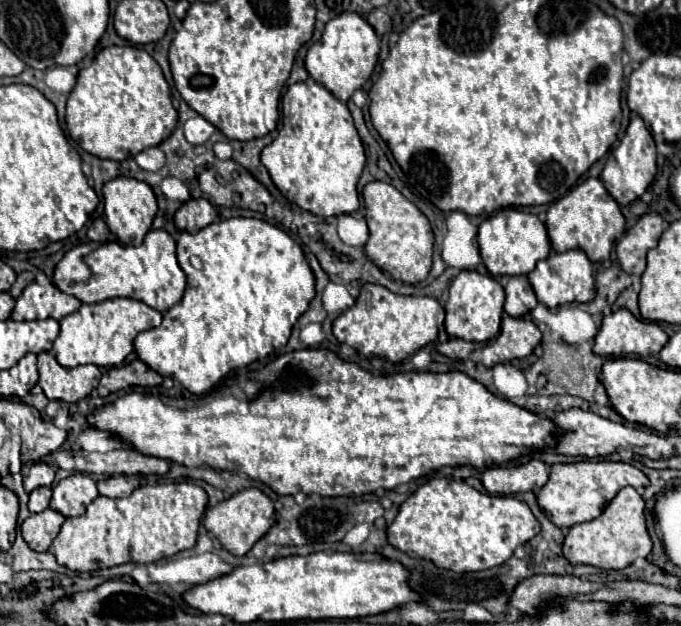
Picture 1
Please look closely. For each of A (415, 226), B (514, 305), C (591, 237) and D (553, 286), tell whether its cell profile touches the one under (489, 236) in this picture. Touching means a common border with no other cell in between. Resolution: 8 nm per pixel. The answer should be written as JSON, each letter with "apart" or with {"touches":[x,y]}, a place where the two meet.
{"A":"apart","B":{"touches":[518,275]},"C":{"touches":[547,234]},"D":{"touches":[540,260]}}

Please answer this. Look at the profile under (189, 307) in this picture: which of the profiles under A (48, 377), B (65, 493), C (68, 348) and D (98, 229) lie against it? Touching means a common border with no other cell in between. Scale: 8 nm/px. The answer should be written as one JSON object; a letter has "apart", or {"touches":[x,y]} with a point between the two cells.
{"A":"apart","B":"apart","C":{"touches":[146,330]},"D":"apart"}

